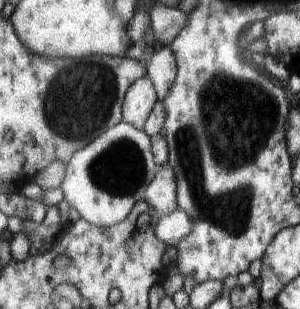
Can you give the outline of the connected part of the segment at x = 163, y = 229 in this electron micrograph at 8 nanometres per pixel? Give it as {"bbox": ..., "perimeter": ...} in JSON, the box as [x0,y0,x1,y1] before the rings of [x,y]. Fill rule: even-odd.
{"bbox":[152,211,192,247],"perimeter":[[[181,211],[155,216],[152,230],[159,242],[175,247],[192,231],[191,219]]]}

